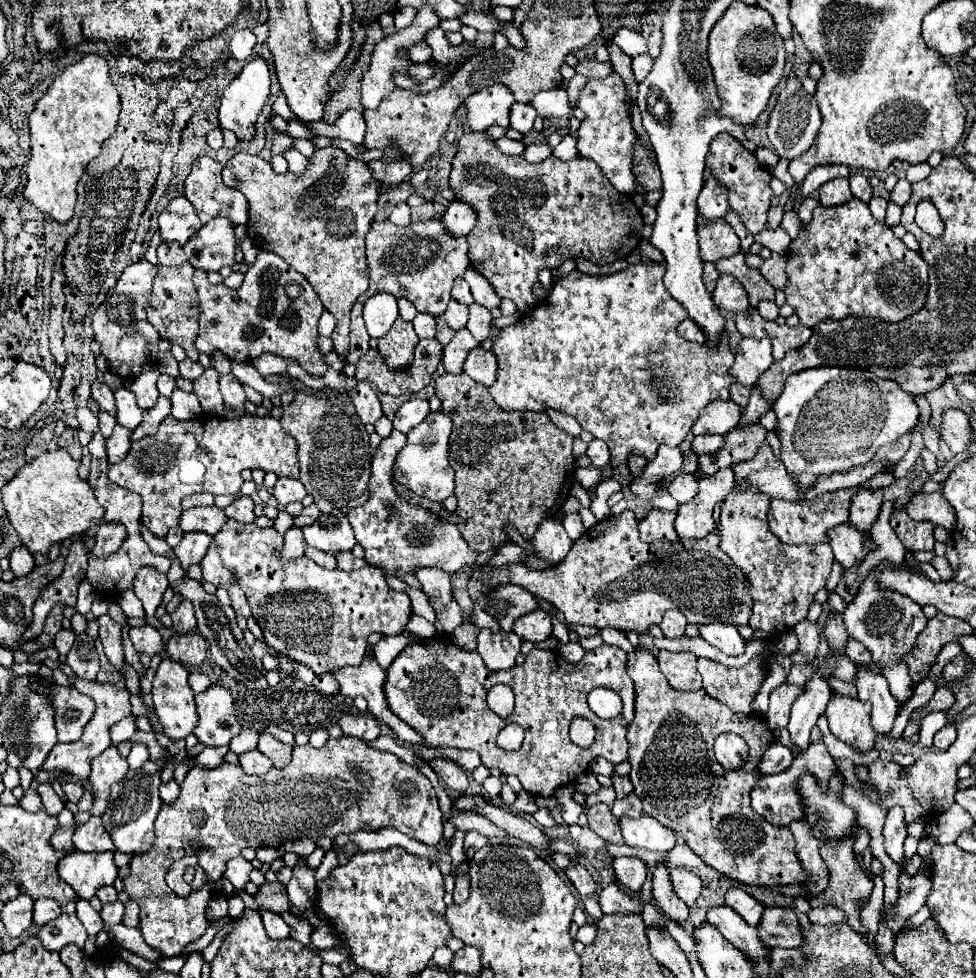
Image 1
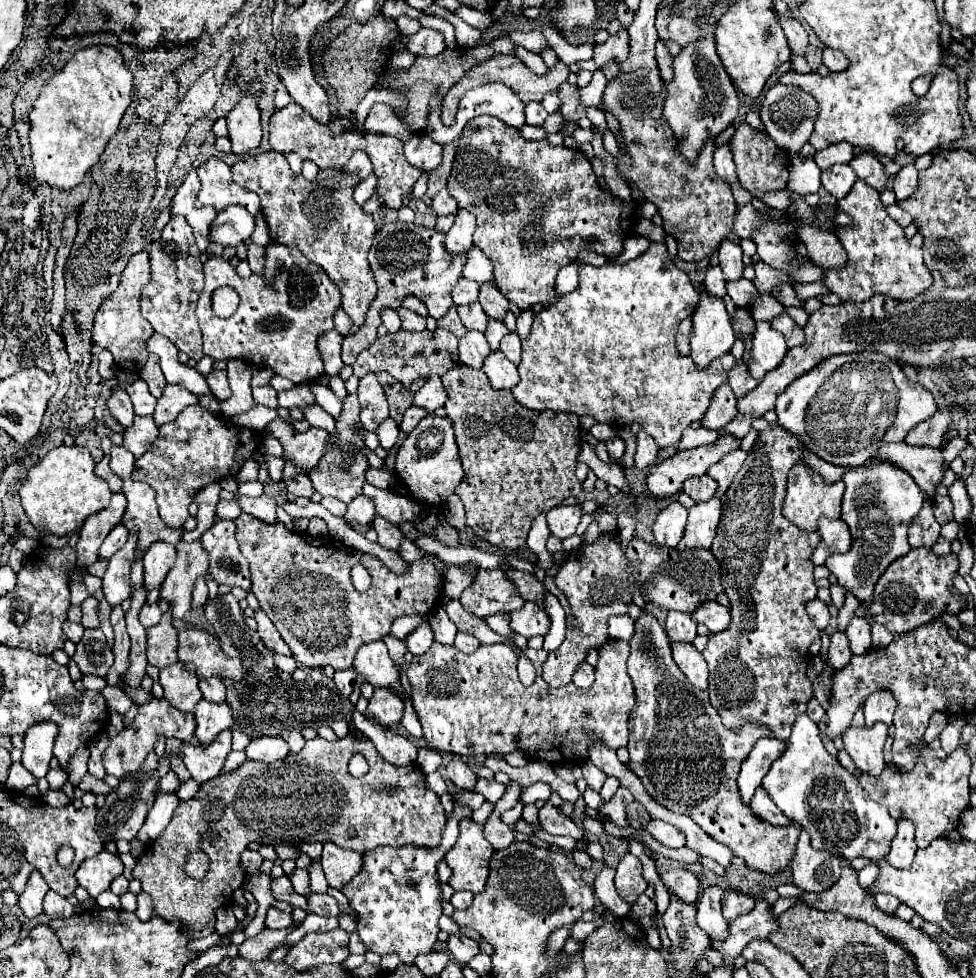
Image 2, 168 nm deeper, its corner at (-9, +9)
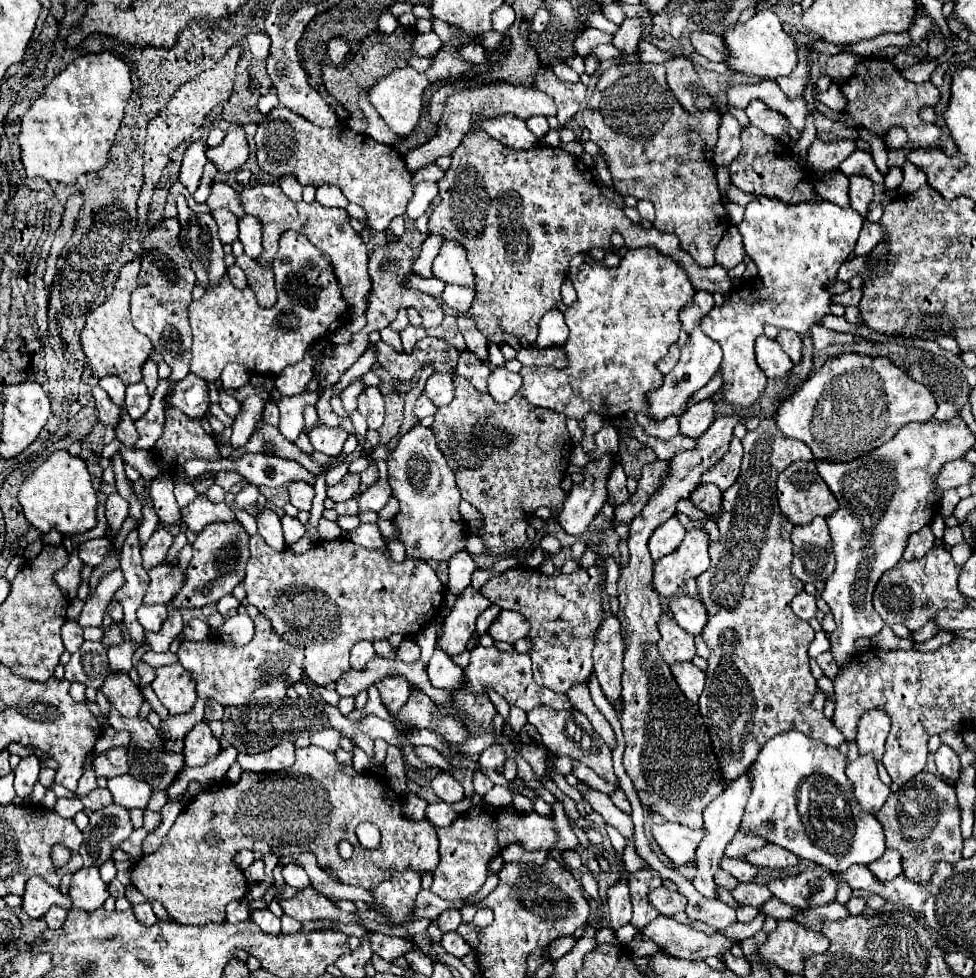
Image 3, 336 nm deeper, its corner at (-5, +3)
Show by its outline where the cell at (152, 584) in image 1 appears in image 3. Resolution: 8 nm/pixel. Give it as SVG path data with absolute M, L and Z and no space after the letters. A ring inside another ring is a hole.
M158 528L150 536L150 540L142 546L142 564L144 564L144 568L150 570L154 566L166 564L166 556L168 556L170 544L172 544L170 532L164 530L164 528Z

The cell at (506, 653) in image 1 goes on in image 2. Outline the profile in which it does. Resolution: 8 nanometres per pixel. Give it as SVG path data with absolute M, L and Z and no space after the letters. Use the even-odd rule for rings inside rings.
M498 612L498 614L492 614L492 616L486 618L486 624L488 624L494 632L498 632L498 634L502 634L502 636L510 636L510 634L514 634L514 632L510 630L508 622L510 622L510 616L504 614L504 612Z

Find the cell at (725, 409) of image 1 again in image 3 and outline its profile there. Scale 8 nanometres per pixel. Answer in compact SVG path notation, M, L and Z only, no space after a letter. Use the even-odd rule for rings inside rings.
M702 400L702 402L698 402L698 404L694 404L694 406L690 406L686 412L684 412L684 416L678 420L678 426L680 426L680 434L684 434L684 436L690 436L690 438L698 438L698 436L702 436L708 428L710 428L710 424L712 424L712 420L716 420L716 412L714 412L714 400Z

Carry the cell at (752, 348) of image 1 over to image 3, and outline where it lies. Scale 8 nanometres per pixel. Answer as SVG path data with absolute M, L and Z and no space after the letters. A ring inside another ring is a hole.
M766 336L756 338L756 362L768 378L782 378L794 366L780 344Z

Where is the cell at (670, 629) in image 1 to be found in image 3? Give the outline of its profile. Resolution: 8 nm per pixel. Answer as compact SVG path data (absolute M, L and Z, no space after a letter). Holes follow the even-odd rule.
M662 618L660 624L660 640L658 640L658 650L664 658L664 662L670 666L672 662L682 662L682 660L692 660L696 654L694 648L694 636L684 632L676 620Z

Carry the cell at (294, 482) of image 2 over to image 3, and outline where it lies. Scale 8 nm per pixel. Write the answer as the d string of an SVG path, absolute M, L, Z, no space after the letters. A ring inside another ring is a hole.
M290 482L288 488L290 494L290 502L298 508L298 510L310 510L312 508L312 498L314 498L314 488L308 482Z

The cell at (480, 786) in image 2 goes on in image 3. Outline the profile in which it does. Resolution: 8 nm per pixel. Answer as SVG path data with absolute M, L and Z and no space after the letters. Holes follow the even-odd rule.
M474 772L474 792L478 792L480 796L486 796L486 792L488 790L492 790L492 782L490 782L490 778L486 776L486 774L482 774L482 772Z

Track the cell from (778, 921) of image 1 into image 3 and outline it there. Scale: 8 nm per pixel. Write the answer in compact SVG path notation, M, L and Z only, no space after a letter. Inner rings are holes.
M658 916L650 922L642 930L642 936L646 940L654 940L670 956L684 960L706 960L708 956L722 958L724 952L730 952L736 944L736 940L724 934L704 934L678 924L668 916Z

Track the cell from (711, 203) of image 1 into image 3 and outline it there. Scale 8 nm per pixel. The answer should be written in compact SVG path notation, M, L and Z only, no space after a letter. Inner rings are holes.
M724 112L722 114L722 122L720 122L720 138L716 142L716 148L714 148L714 166L720 168L720 166L730 166L730 162L738 156L742 144L740 144L740 124L738 120L730 114L730 112Z

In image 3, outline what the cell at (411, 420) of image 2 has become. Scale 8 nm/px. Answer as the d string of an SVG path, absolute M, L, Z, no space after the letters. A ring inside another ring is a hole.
M420 396L420 398L416 400L416 406L414 406L414 416L416 416L418 420L422 420L422 418L426 418L426 416L430 416L430 414L436 414L434 404L432 404L426 396Z

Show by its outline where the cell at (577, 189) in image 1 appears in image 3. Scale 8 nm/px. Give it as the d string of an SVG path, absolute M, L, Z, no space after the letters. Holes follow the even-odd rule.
M476 130L464 136L460 148L456 148L450 158L456 160L438 182L442 202L430 214L428 234L444 234L446 238L458 240L468 250L468 262L476 274L478 296L470 312L466 314L476 318L480 332L496 344L504 342L502 330L535 342L540 318L560 302L560 286L568 274L570 258L590 248L602 248L604 252L608 252L610 236L618 230L622 232L628 248L651 246L660 254L666 254L678 262L680 268L688 272L688 278L696 290L708 290L712 294L718 292L722 296L732 290L732 282L724 268L720 268L718 264L710 268L696 266L696 262L690 260L690 256L680 248L676 236L658 232L654 227L645 229L641 225L632 224L626 214L616 208L616 204L602 196L600 188L594 182L592 170L580 158L568 154L562 148L536 146L530 150L516 150L500 144L498 140L492 140L492 136L488 136L484 130Z

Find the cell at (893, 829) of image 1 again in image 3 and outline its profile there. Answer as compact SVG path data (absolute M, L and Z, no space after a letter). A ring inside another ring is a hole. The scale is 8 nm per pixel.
M886 850L884 856L876 862L870 864L872 874L878 880L894 880L900 872L902 872L902 864L900 864L900 852L896 850Z

